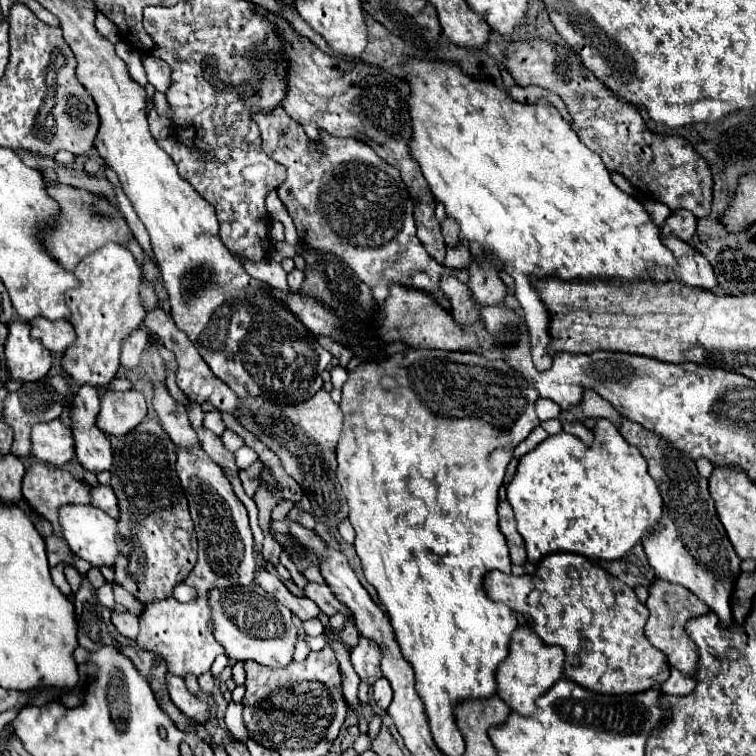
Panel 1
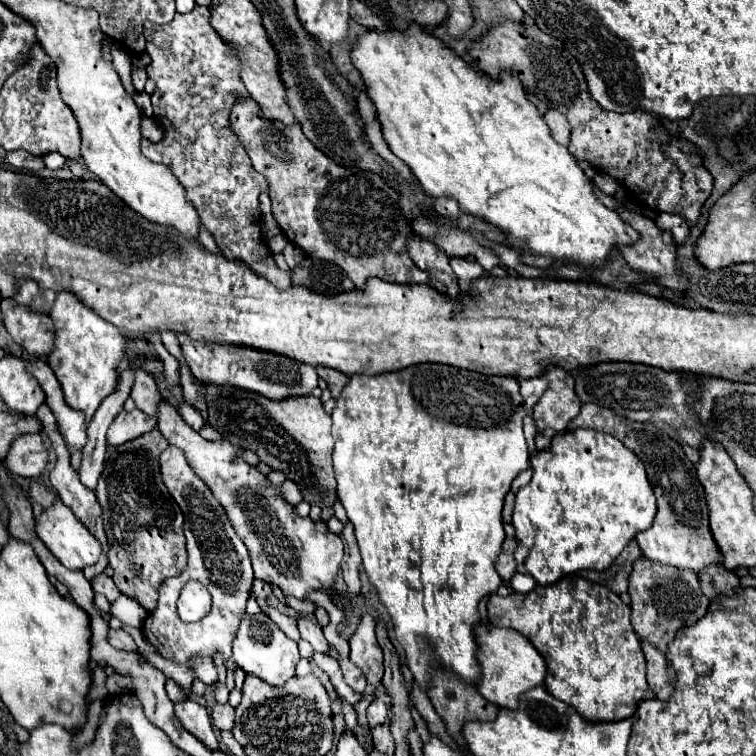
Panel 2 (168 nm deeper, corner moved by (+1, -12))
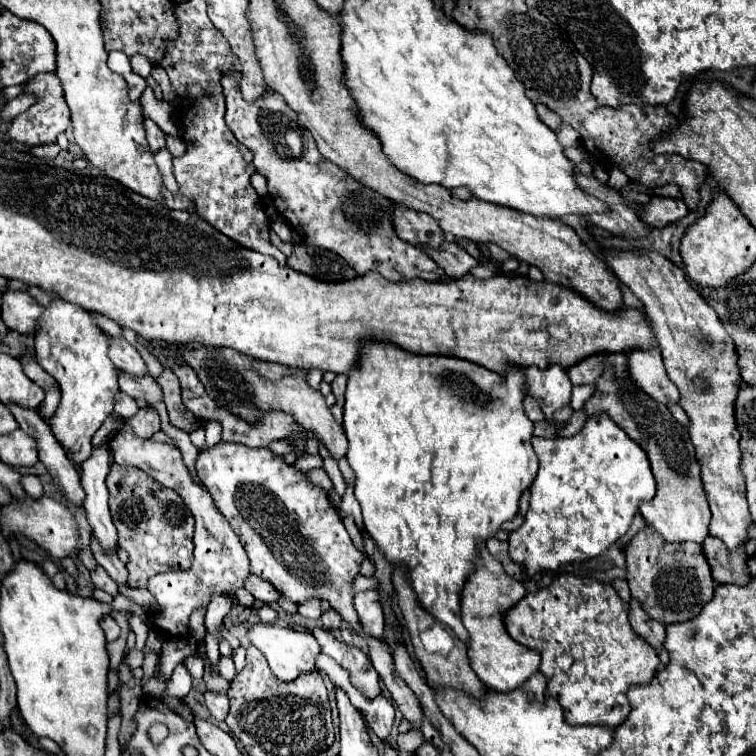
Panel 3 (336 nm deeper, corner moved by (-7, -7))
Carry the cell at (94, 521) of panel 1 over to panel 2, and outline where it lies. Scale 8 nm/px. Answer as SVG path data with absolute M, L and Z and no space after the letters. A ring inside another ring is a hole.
M57 500L53 508L43 510L39 520L35 522L35 532L45 542L45 546L53 552L53 556L69 570L83 570L87 566L97 564L101 558L101 552L103 552L101 542L89 532L89 528L61 500Z

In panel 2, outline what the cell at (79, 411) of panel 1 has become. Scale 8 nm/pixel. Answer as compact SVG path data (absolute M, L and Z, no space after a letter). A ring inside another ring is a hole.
M31 360L31 372L39 380L41 388L47 394L45 404L51 408L51 412L57 420L57 428L65 440L67 450L69 452L83 452L83 448L87 444L85 414L81 410L73 410L71 406L65 404L63 390L61 390L61 386L59 386L59 382L57 382L57 378L47 362Z

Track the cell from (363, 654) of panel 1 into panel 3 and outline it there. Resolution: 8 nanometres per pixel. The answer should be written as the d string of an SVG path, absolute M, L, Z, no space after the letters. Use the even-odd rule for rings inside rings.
M377 589L361 591L355 595L355 609L359 613L363 631L373 637L383 637L383 607L381 607L381 595Z

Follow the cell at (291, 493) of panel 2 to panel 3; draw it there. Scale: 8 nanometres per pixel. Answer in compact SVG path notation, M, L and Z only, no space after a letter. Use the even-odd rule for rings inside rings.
M313 469L313 471L309 471L309 473L307 473L307 479L309 479L311 483L317 483L319 487L323 487L325 491L333 491L333 483L331 483L331 479L327 477L325 469Z

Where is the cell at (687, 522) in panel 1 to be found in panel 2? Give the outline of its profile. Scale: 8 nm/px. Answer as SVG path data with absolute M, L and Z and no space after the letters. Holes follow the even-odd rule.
M583 404L581 416L577 416L573 420L573 428L567 430L575 430L579 426L605 430L617 436L617 440L621 440L627 448L631 448L631 452L635 452L643 460L657 498L657 516L653 526L645 532L639 532L639 536L635 538L645 558L657 564L691 570L693 574L699 574L709 564L723 564L721 550L709 530L709 510L703 486L697 478L695 466L683 454L683 448L675 440L669 440L665 432L657 432L653 424L625 420L613 414L609 408L601 408L597 404Z

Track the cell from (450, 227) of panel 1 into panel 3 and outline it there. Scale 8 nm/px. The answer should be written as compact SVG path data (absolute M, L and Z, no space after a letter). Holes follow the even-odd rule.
M621 283L623 300L626 306L638 309L643 315L645 314L642 302L632 293L632 291Z

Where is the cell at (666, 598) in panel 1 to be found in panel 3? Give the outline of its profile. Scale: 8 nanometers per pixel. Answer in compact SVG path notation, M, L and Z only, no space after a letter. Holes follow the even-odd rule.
M645 525L625 549L627 583L631 595L641 601L643 609L663 625L693 619L709 599L713 599L715 585L707 565L703 547L693 541L669 543L653 527Z

